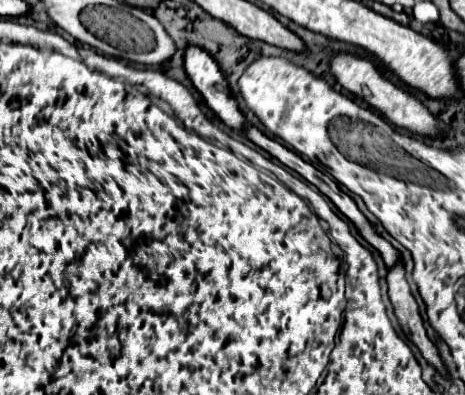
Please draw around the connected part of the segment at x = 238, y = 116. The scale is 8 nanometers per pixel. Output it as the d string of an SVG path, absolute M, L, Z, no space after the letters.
M188 46L186 50L186 72L194 84L194 88L202 94L208 108L230 128L244 130L246 120L230 92L230 86L220 70L216 66L216 60L196 46Z

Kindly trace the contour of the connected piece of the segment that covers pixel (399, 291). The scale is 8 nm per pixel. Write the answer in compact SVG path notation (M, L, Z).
M396 264L388 272L388 294L390 294L390 302L394 306L394 314L402 326L402 330L408 332L408 340L422 352L422 356L426 358L428 364L432 364L444 378L448 378L448 370L438 354L438 348L426 336L424 322L418 312L418 304L410 292L410 286L404 276L404 268L400 264Z

